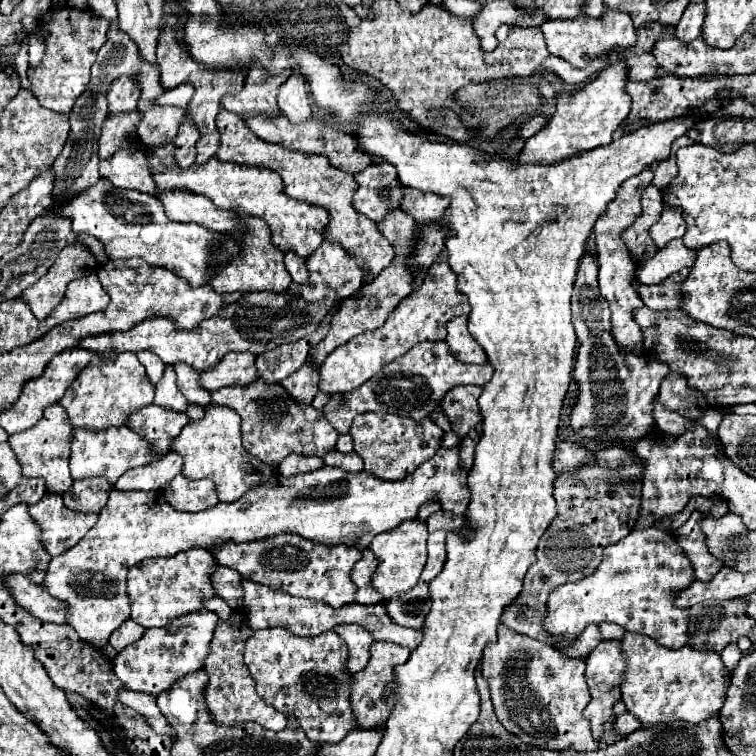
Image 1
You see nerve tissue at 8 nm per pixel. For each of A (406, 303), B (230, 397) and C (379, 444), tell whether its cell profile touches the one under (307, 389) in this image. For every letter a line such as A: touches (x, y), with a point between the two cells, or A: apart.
A: touches (319, 378)
B: touches (292, 395)
C: apart

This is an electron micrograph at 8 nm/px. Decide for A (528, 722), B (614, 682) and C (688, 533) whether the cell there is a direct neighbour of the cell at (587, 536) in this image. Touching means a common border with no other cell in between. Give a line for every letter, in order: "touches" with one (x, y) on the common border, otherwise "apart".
A: touches (541, 641)
B: touches (593, 649)
C: apart

